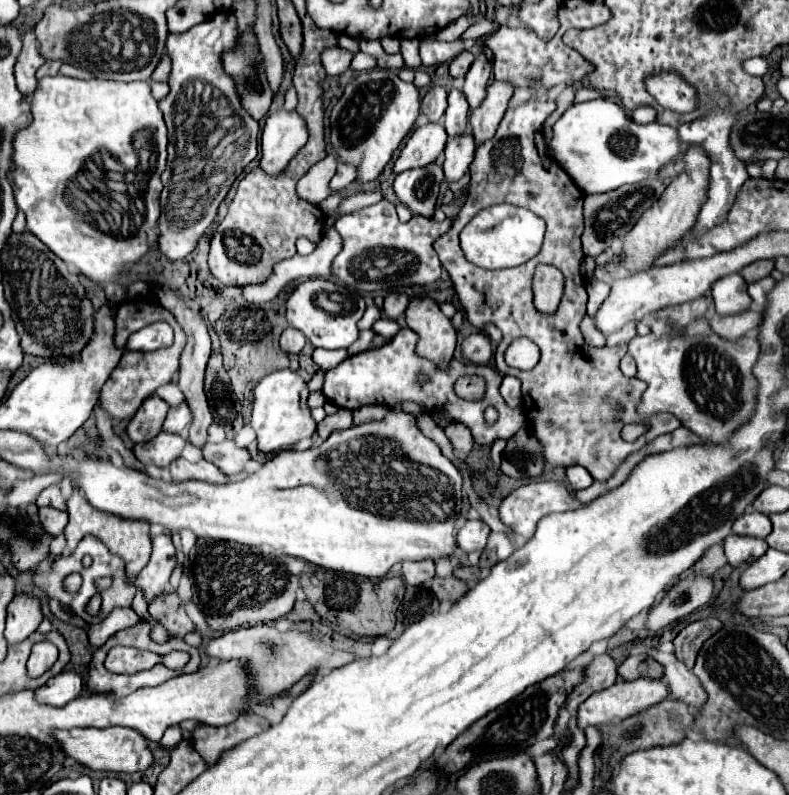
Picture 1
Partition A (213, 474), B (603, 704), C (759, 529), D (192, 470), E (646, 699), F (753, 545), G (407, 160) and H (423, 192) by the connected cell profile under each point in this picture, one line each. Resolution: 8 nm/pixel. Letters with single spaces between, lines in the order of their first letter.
A D
B E
C
F
G
H

